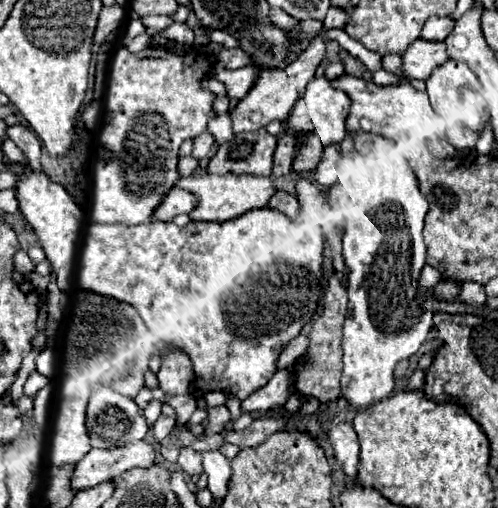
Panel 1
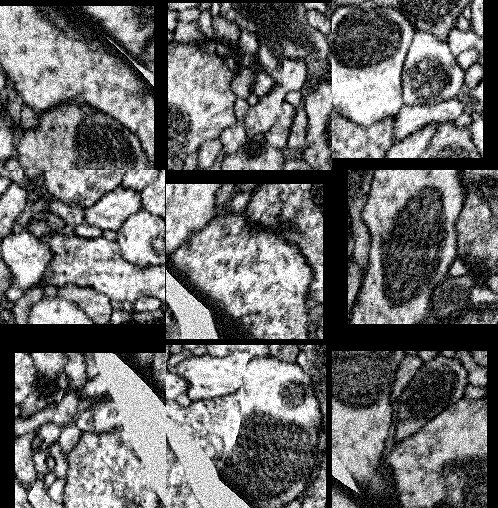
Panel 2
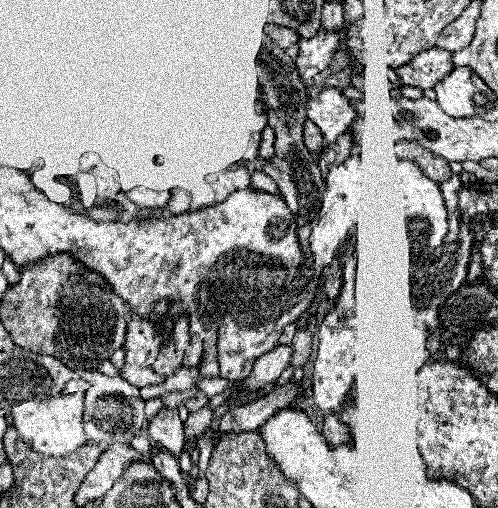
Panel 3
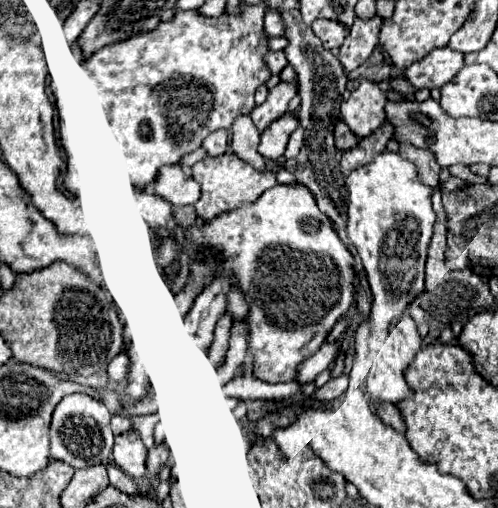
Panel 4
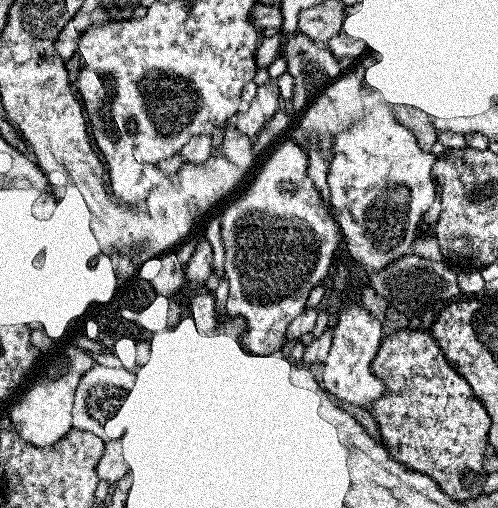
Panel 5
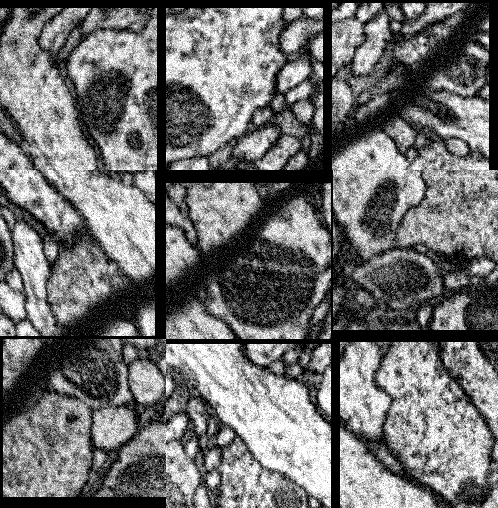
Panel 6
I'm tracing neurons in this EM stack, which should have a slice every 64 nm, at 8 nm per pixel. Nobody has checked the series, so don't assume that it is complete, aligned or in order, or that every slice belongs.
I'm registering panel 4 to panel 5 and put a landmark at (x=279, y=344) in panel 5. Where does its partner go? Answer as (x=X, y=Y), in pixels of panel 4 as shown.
(x=306, y=371)

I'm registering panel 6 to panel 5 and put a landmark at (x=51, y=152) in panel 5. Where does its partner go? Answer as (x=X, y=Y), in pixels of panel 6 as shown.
(x=41, y=142)

